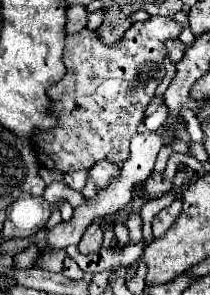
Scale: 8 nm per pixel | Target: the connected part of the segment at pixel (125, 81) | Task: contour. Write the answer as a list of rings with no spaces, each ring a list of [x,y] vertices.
[[[165,16],[135,22],[113,46],[107,46],[97,30],[83,28],[77,34],[69,34],[63,54],[67,74],[49,88],[59,122],[49,134],[45,132],[37,138],[35,154],[39,164],[67,174],[91,168],[99,160],[125,162],[129,158],[129,142],[137,134],[137,126],[145,118],[145,108],[165,76],[165,40],[179,34],[181,26]]]

